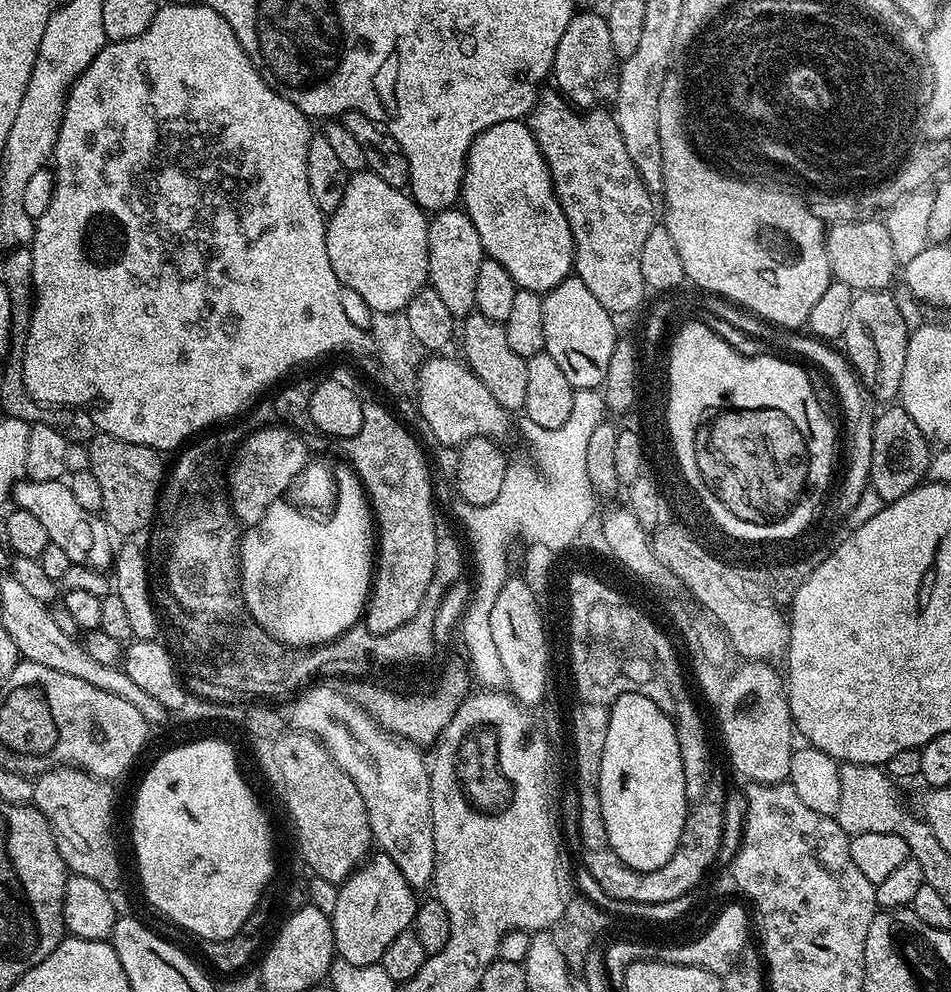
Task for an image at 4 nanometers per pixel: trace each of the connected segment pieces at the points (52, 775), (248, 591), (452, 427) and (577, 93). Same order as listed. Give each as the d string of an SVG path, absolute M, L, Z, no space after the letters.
M52 768L35 777L32 804L52 825L56 845L69 873L94 878L98 886L116 890L120 884L120 856L112 837L112 788L109 781L99 780L83 768Z
M351 467L336 468L334 472L336 482L336 506L327 518L317 518L307 511L301 510L289 504L287 499L276 500L265 512L265 516L257 524L251 525L243 533L240 542L240 583L244 594L244 601L250 610L250 614L264 627L275 640L285 645L298 648L312 648L313 645L325 644L338 636L343 635L348 628L356 624L363 617L370 595L372 577L374 575L374 513L370 507L370 501L364 491L356 473Z
M447 354L429 355L429 360L418 368L414 396L420 399L420 416L440 446L459 446L475 436L488 436L503 441L508 432L510 414L494 400L494 394L459 359L451 360Z
M580 10L570 18L562 39L558 41L552 76L555 87L569 104L580 110L591 110L615 101L620 81L621 61L610 40L605 17L596 10Z

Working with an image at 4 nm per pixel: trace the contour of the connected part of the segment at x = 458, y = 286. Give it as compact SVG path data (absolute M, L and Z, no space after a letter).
M459 207L444 208L429 219L428 284L438 292L456 322L463 322L476 312L474 285L485 258L482 238L478 238L474 222Z

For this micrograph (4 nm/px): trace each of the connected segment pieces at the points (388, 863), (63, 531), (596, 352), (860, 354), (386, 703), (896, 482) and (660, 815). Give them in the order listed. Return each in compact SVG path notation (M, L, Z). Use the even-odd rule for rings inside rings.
M383 854L369 855L360 867L351 872L344 883L339 885L339 890L338 902L330 914L337 957L354 966L379 964L382 954L386 954L386 946L390 946L390 942L394 942L398 934L407 932L413 927L418 907L417 893L406 882L406 878L402 878L402 870L398 870L398 866L394 866L391 858Z
M25 479L13 488L11 499L15 507L30 510L30 514L34 514L38 522L42 522L50 543L54 546L62 546L63 552L72 559L73 564L101 570L113 567L114 543L112 544L112 539L114 539L114 533L112 529L109 528L101 513L86 510L75 500L74 494L70 494L64 480L38 482Z
M575 274L543 293L542 299L542 330L546 330L544 351L558 362L573 389L600 388L618 339L616 324L612 321L615 320L613 313L608 312L594 294L590 294L586 282L579 280Z
M888 290L856 292L852 297L850 314L846 314L846 330L842 337L844 356L877 402L892 402L899 397L902 370L906 366L910 326L899 310L897 297L890 293Z
M460 668L450 669L441 678L440 685L433 692L395 692L394 689L383 688L380 684L360 684L364 682L356 682L353 683L356 685L353 686L352 690L350 689L350 696L358 706L364 708L386 731L392 732L393 735L400 736L402 739L408 739L409 742L419 746L425 746L425 744L432 746L439 740L445 726L456 713L456 708L459 707L461 700L464 699L469 691L468 682L470 683L470 676L464 668L463 670Z
M899 406L877 411L873 422L873 460L870 466L870 488L884 501L897 500L925 483L930 463L930 441L918 430L914 418Z
M624 693L614 702L602 750L599 788L612 852L635 872L656 872L666 866L678 850L688 806L678 734L671 717L655 700Z

